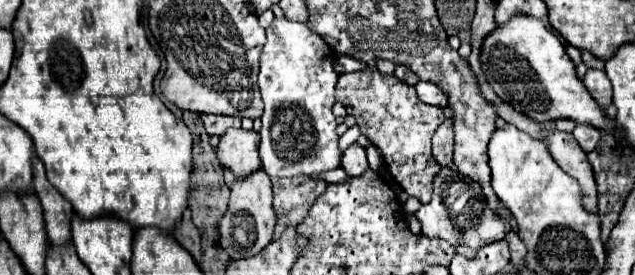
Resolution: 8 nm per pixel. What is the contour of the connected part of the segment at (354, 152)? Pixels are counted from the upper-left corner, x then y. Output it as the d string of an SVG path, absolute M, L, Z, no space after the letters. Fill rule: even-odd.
M350 145L346 149L346 155L342 157L342 169L350 177L362 177L368 171L368 161L366 161L366 151L360 145Z

